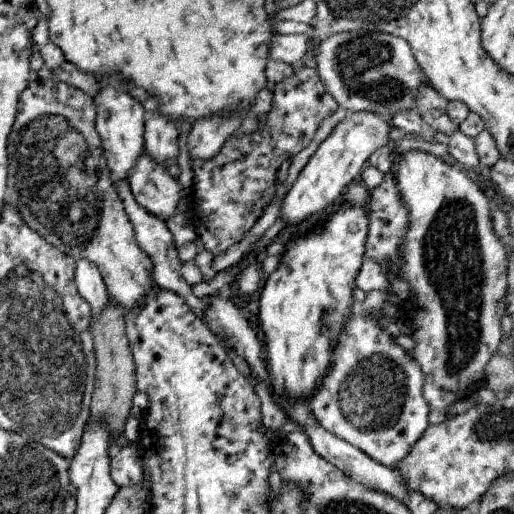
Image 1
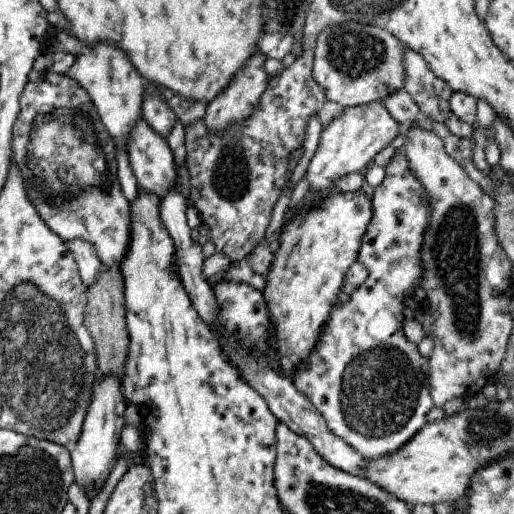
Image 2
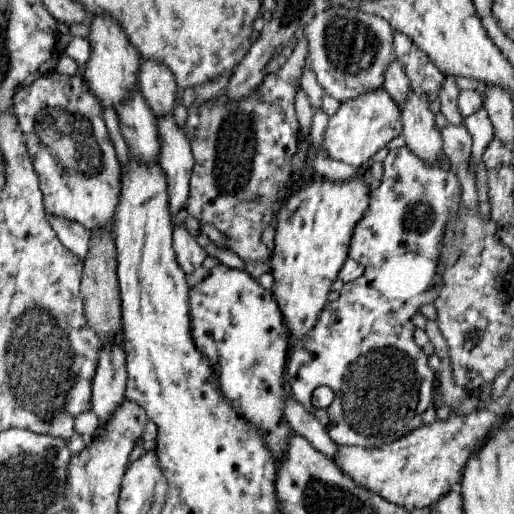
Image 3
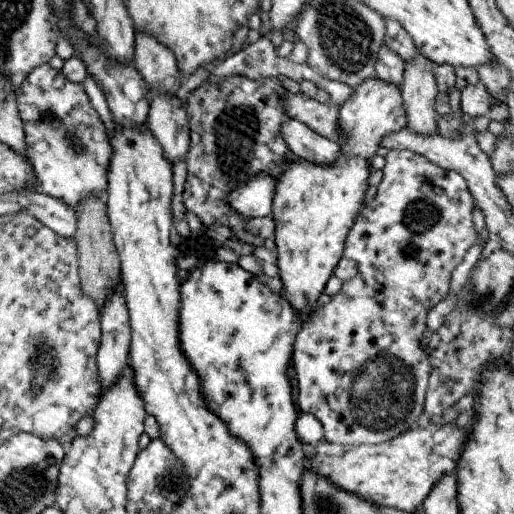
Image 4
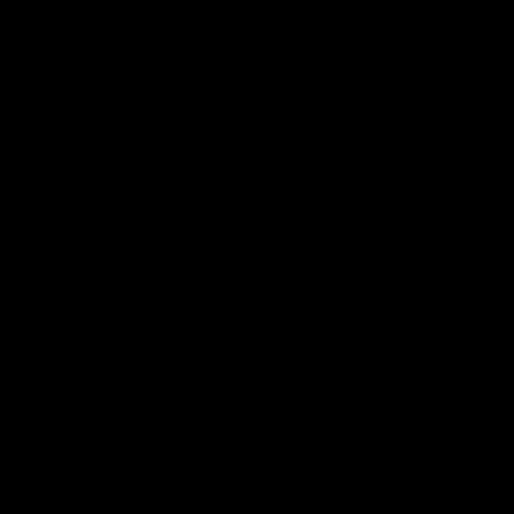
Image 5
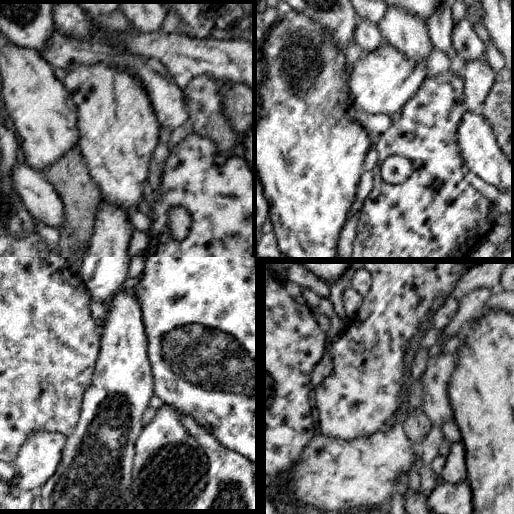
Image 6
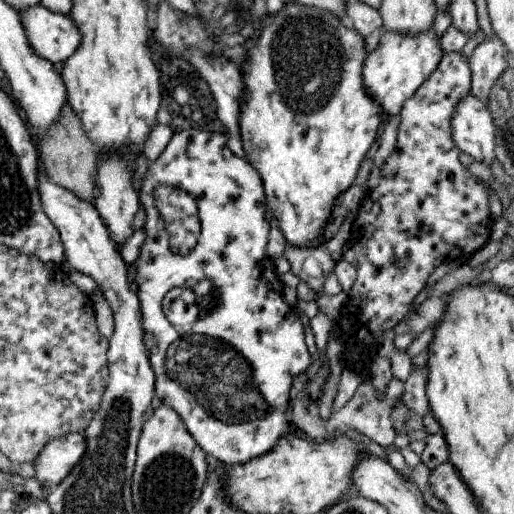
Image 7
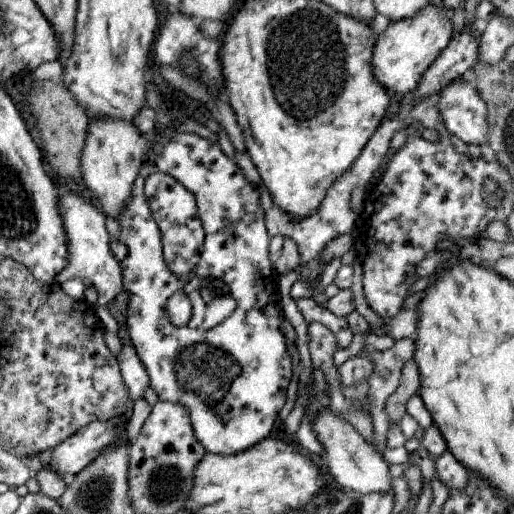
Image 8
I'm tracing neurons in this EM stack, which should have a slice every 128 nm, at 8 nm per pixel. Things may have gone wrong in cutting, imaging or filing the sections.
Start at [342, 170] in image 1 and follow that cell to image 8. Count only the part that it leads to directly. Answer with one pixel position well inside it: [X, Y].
[402, 53]

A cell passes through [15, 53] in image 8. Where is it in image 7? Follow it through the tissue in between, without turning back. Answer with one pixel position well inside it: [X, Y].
[54, 37]

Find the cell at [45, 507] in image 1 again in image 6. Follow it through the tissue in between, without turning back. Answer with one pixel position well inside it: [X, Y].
[41, 456]

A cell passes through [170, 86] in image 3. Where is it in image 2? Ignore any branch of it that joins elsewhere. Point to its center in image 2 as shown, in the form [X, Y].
[160, 118]

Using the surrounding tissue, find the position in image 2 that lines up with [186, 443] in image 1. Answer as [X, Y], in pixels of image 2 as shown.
[186, 443]

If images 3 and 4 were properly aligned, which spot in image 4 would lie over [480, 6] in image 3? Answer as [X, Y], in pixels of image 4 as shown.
[480, 6]

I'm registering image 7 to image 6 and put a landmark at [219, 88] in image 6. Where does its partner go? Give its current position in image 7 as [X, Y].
[224, 86]

